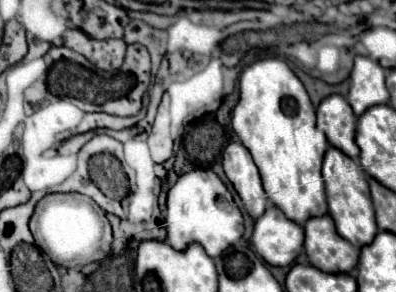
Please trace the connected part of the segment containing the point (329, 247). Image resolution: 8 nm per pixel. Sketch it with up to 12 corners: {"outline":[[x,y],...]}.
{"outline":[[329,214],[305,222],[315,268],[351,272],[359,250],[335,232]]}

